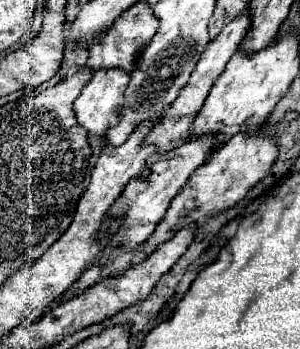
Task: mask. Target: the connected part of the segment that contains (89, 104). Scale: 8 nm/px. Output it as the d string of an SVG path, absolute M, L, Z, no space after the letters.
M100 67L92 71L92 79L84 85L80 97L74 101L74 111L88 133L104 137L106 129L112 123L118 123L120 117L116 109L124 101L124 91L128 87L130 75L124 75L116 67Z

